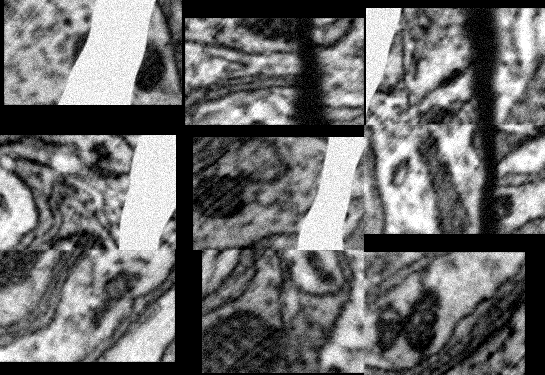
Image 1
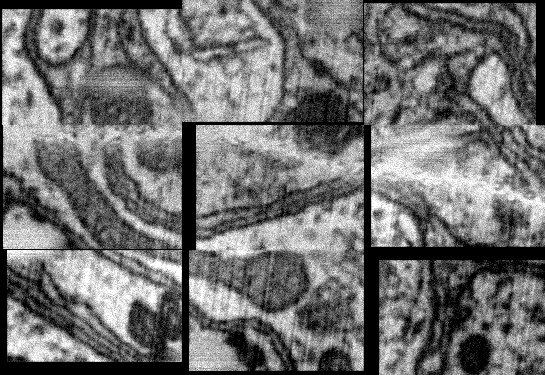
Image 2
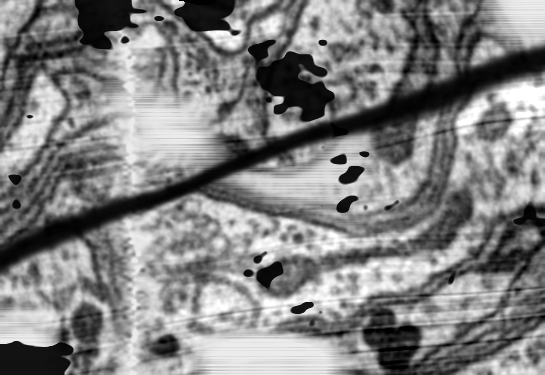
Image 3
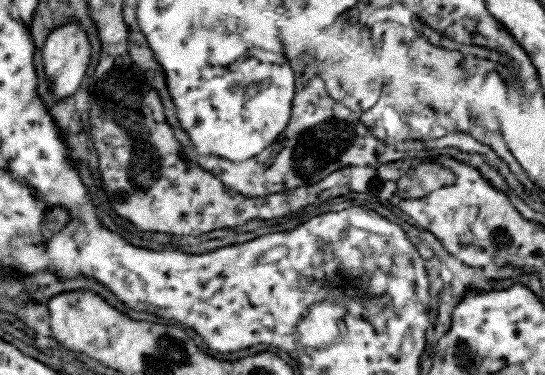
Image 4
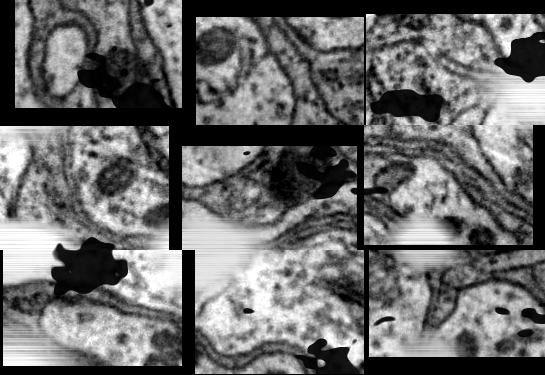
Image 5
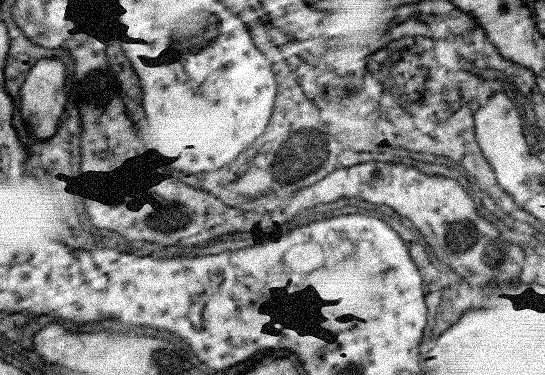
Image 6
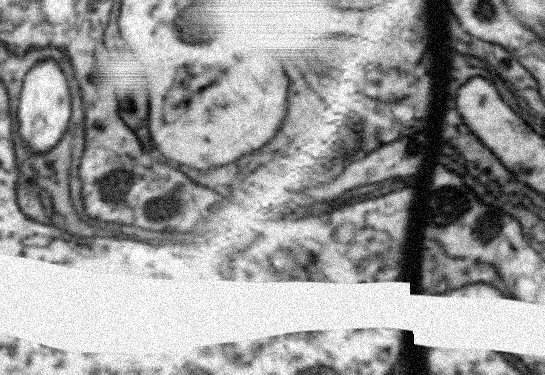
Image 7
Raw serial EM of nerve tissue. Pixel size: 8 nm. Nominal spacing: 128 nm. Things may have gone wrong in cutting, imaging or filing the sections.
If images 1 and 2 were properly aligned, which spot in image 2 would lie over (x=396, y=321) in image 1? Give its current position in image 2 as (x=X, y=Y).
(x=157, y=299)

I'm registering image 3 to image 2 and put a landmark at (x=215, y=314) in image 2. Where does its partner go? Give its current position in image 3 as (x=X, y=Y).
(x=339, y=306)

